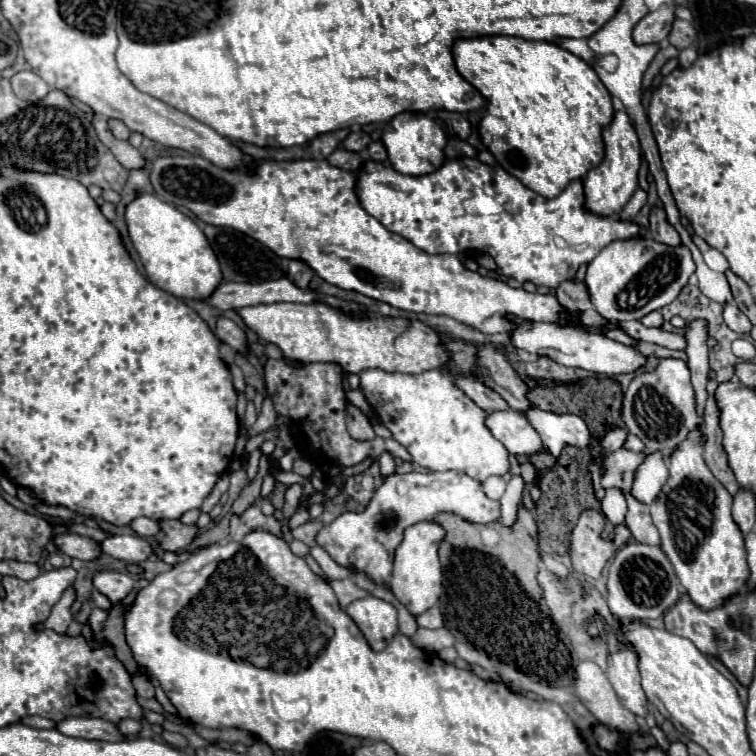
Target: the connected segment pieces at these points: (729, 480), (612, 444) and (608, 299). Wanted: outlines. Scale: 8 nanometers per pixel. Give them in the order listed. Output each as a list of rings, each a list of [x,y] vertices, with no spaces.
[[[710,379],[708,381],[708,403],[704,411],[704,433],[706,433],[706,445],[704,445],[704,461],[712,475],[728,489],[730,495],[738,493],[738,483],[734,479],[732,469],[728,467],[726,453],[722,449],[722,431],[718,427],[718,407],[714,403],[714,389],[718,381]]]
[[[612,429],[610,433],[604,435],[604,439],[600,441],[600,457],[596,459],[598,463],[604,461],[604,457],[616,449],[620,449],[624,445],[624,439],[626,439],[628,431],[626,429]]]
[[[630,239],[630,241],[612,241],[606,245],[588,265],[586,287],[594,309],[608,321],[630,321],[642,319],[650,311],[656,311],[672,303],[680,289],[688,283],[688,277],[694,273],[694,261],[688,247],[668,247],[652,239]]]

